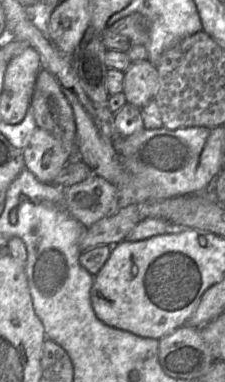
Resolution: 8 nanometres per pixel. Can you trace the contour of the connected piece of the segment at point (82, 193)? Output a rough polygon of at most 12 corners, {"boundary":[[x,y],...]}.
{"boundary":[[96,174],[66,188],[85,229],[119,209],[116,186]]}

